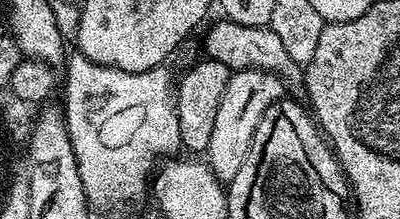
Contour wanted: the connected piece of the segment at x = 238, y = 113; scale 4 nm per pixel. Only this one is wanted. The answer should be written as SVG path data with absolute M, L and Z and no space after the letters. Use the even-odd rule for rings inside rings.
M247 69L230 74L227 89L223 89L223 101L219 101L215 125L211 128L211 145L207 152L208 165L222 184L227 185L233 180L235 173L239 173L243 161L247 161L247 153L251 149L251 141L263 113L267 113L272 103L283 98L285 90L285 80L271 71Z

